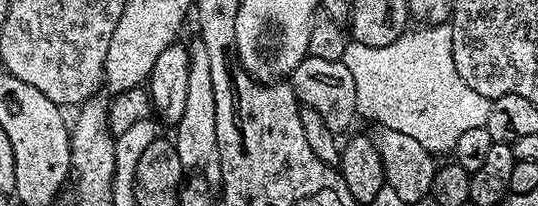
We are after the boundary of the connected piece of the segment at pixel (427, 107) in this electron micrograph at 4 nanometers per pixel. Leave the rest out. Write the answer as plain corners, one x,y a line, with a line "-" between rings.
450,23
423,26
420,29
420,32
414,32
414,30
404,32
403,35
397,38
397,42
393,42
389,46
365,46
354,42
348,43
342,61
345,66
349,66
349,74
353,74
353,86
357,86
357,102
355,106
360,117
364,116
367,120
376,120
376,125
392,128
401,134
409,134
409,138
421,142
421,146
425,146
432,154
440,154
439,152
450,153
461,134
465,133
465,130
476,129
486,125
489,110
491,109
491,101
485,99
481,94
477,94
477,90
469,87
461,78
461,74
457,74
457,66
453,62
453,30

